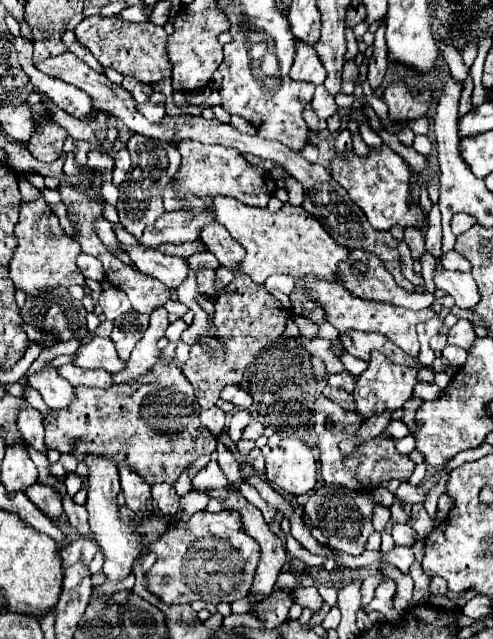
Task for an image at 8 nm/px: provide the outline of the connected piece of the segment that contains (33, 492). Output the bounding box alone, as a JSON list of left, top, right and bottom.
[26,483,64,519]

